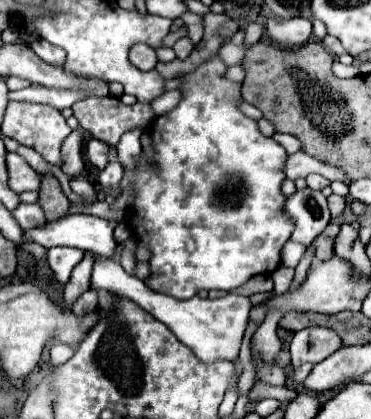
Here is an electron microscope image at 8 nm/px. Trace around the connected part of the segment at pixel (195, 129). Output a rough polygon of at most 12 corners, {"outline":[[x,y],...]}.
{"outline":[[213,54],[125,170],[145,284],[279,268],[285,148]]}

